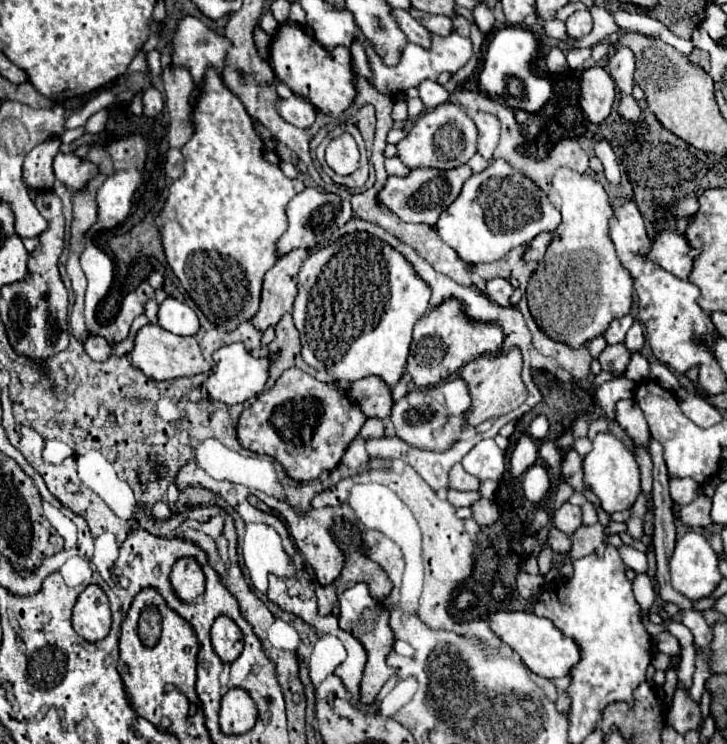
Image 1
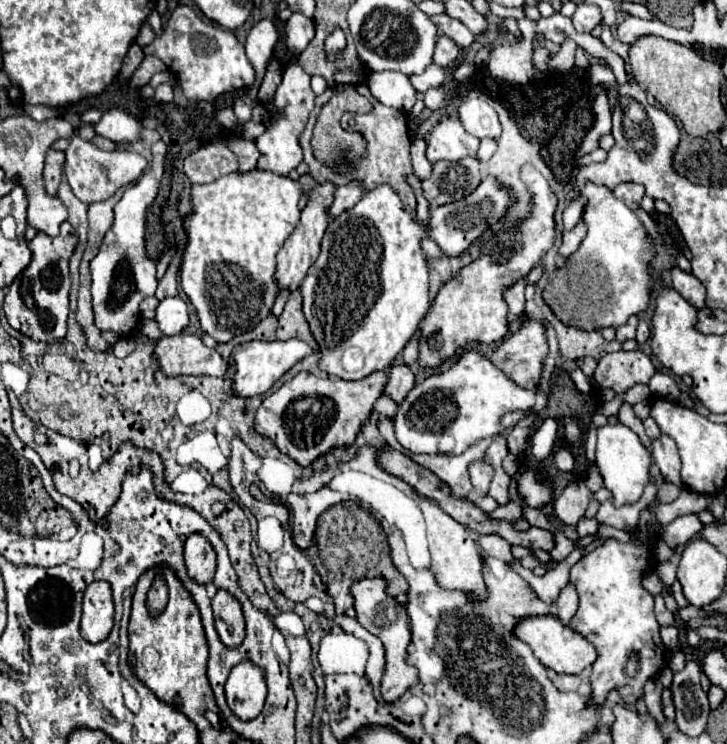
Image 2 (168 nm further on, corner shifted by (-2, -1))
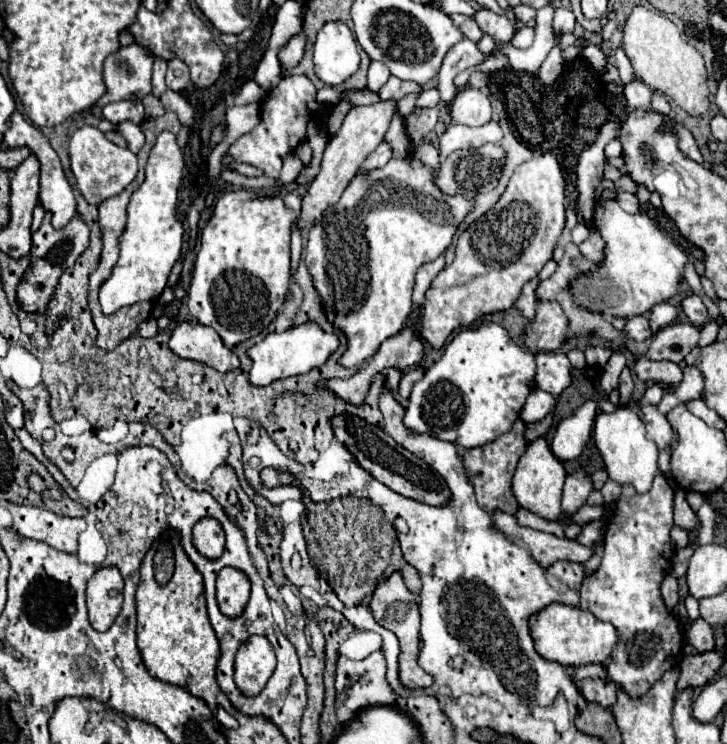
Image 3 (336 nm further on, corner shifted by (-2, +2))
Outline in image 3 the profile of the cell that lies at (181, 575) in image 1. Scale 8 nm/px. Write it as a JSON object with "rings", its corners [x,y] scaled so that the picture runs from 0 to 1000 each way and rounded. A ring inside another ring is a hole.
{"rings":[[[283,694],[267,707],[267,734],[283,750],[300,750],[308,742],[308,712],[300,699]]]}

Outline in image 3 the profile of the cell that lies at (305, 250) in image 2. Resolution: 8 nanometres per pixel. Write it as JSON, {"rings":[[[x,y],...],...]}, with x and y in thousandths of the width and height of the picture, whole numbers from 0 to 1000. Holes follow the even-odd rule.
{"rings":[[[523,134],[520,140],[506,140],[506,142],[487,142],[473,164],[470,172],[465,175],[465,180],[454,188],[454,194],[446,202],[446,212],[440,220],[440,231],[432,239],[424,261],[415,269],[415,290],[413,290],[413,309],[421,312],[432,298],[440,296],[443,285],[462,274],[470,263],[470,258],[476,255],[479,245],[490,237],[492,226],[498,223],[498,218],[503,215],[503,210],[509,204],[517,202],[517,196],[528,188],[528,180],[536,169],[536,161],[545,156],[547,145],[545,145],[545,134]]]}

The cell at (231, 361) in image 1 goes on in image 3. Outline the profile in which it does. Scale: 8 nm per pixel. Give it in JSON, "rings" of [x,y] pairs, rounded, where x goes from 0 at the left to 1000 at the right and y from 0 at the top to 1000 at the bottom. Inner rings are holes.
{"rings":[[[418,433],[385,449],[374,446],[358,462],[341,470],[341,478],[349,487],[344,497],[344,513],[352,519],[369,519],[382,508],[421,503],[432,495],[440,495],[454,481],[454,476],[465,470],[465,465],[468,454],[459,446],[446,446],[435,433]]]}

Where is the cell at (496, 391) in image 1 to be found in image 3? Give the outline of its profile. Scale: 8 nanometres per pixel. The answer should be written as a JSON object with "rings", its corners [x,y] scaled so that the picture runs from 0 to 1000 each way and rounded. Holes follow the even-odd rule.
{"rings":[[[765,403],[743,406],[737,427],[724,441],[724,468],[729,473],[768,470],[784,452],[781,427]]]}

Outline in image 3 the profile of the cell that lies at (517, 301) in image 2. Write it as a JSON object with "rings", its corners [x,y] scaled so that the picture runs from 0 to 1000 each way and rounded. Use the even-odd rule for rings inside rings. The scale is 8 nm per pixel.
{"rings":[[[737,374],[729,376],[729,379],[721,384],[715,401],[710,403],[713,417],[715,417],[726,430],[735,430],[735,425],[737,425],[737,403],[740,403],[740,401],[737,401],[737,382],[740,382]]]}

